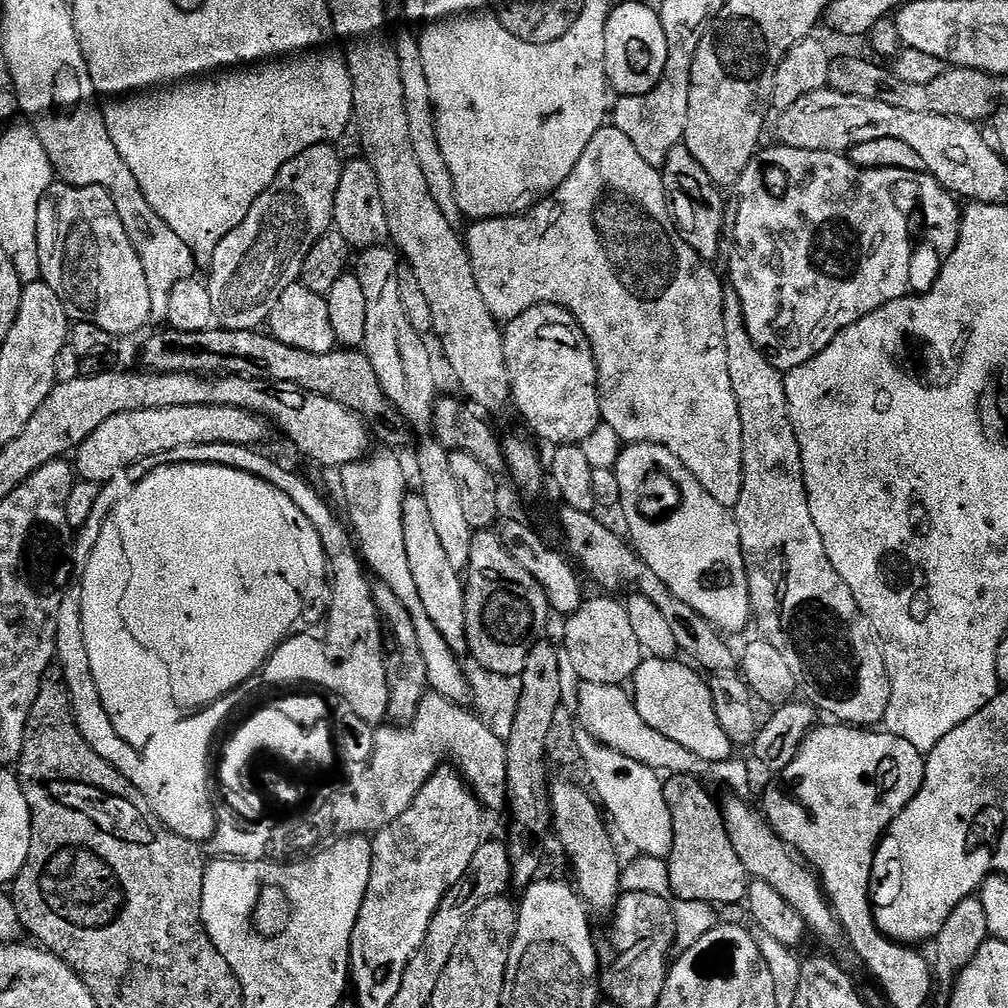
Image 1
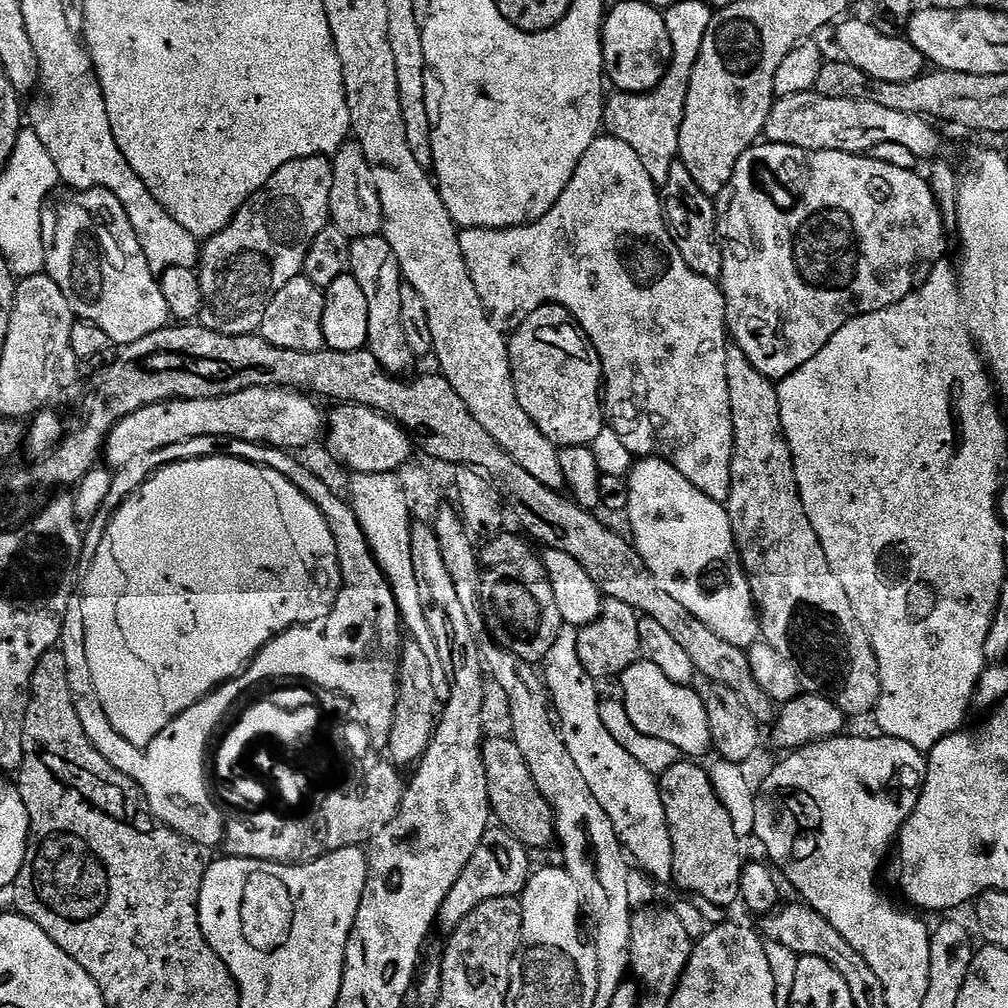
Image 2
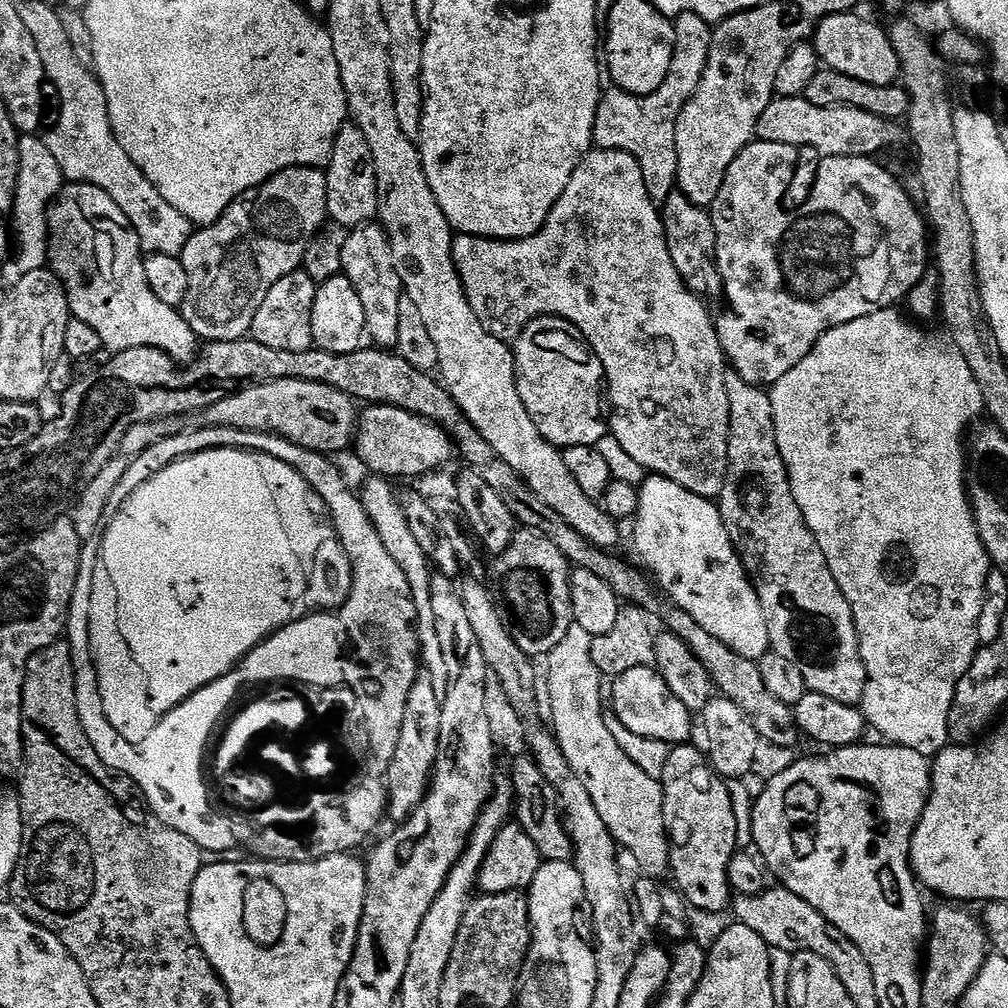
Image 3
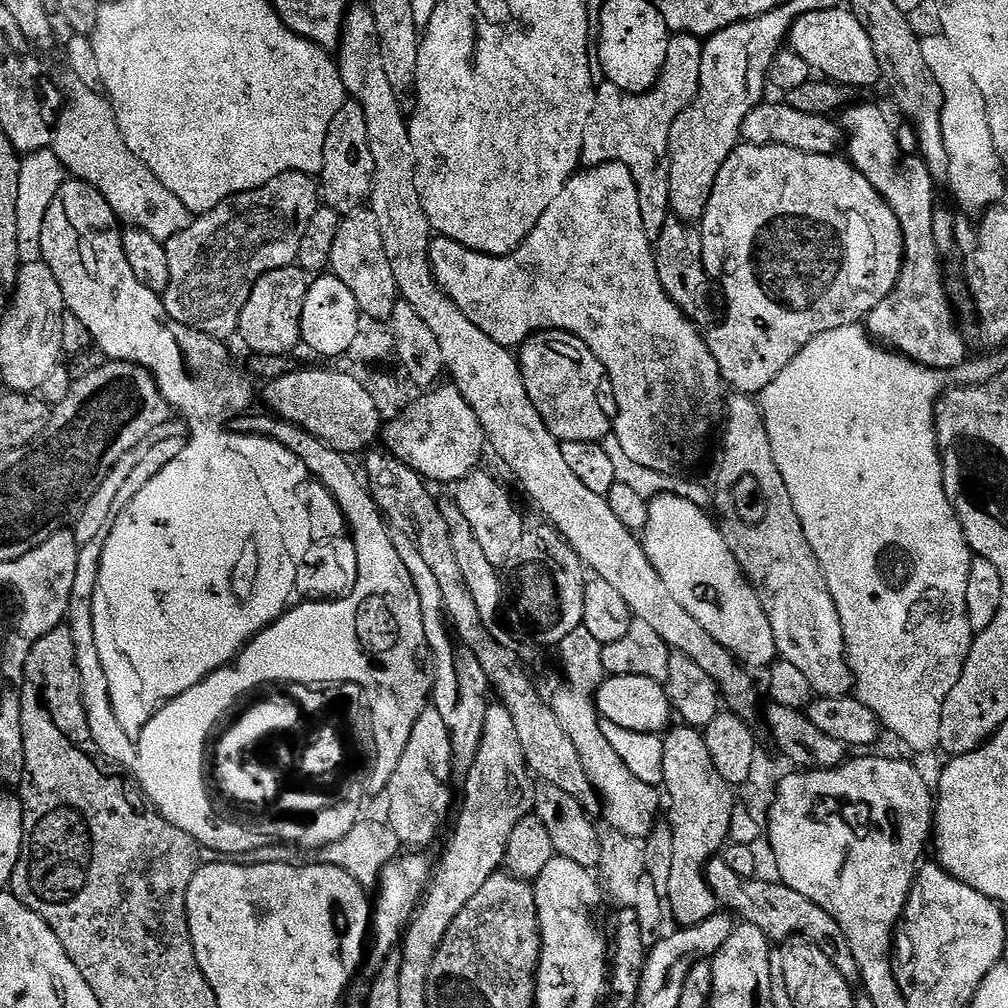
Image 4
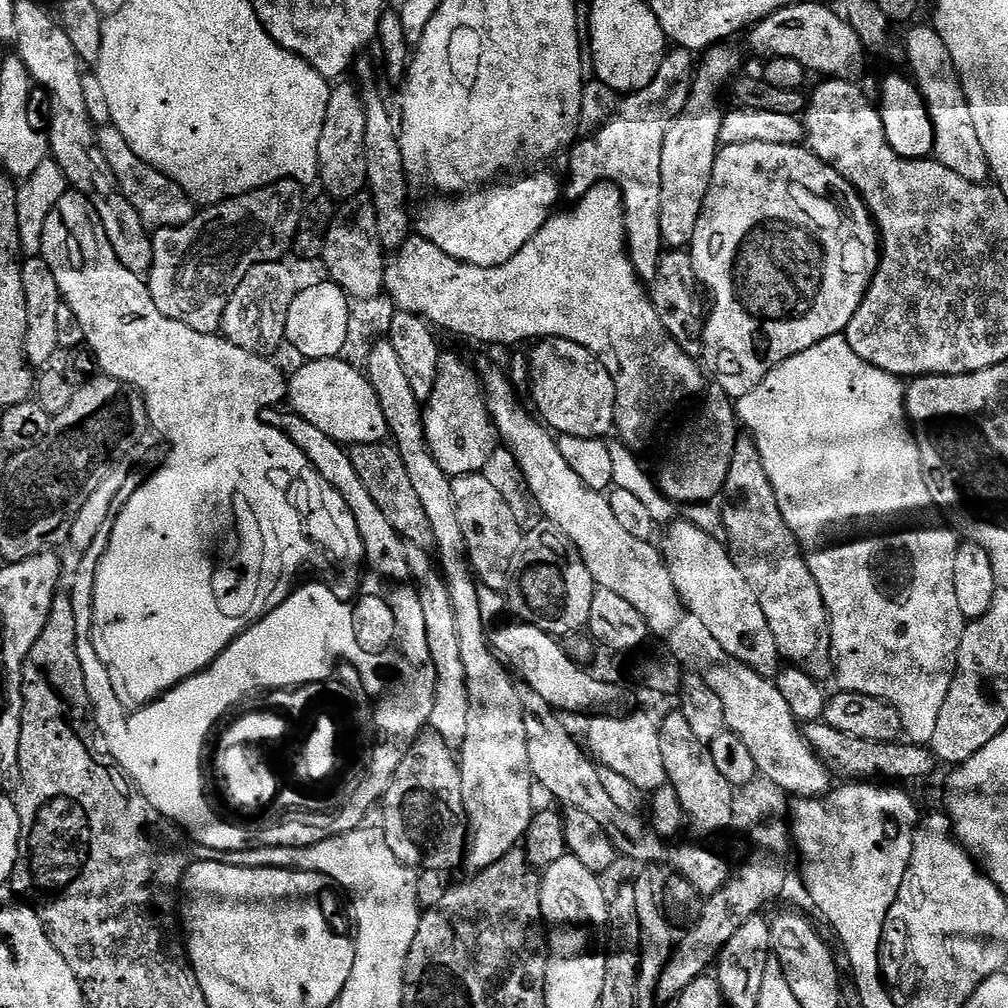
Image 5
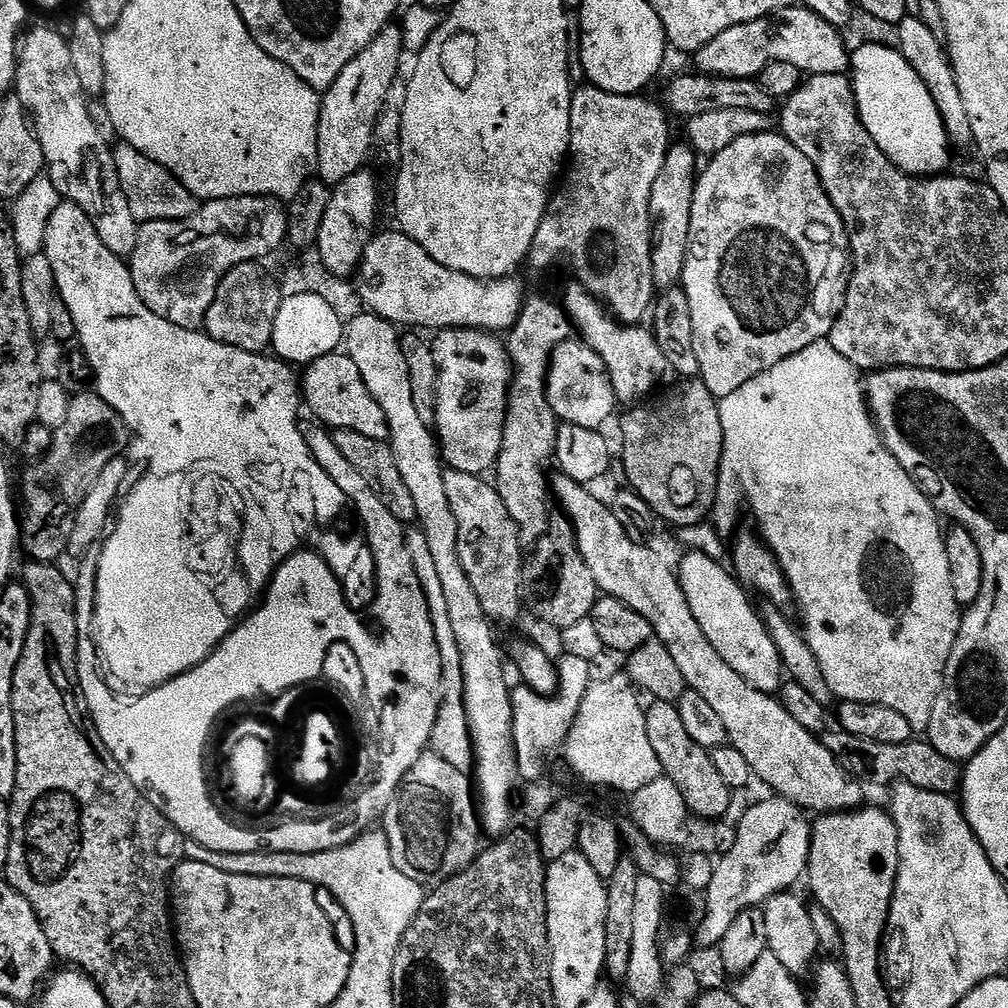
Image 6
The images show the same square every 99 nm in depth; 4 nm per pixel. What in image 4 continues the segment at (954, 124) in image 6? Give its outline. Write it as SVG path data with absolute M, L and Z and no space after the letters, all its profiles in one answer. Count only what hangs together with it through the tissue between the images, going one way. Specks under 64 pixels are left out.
M942 34L926 37L921 39L920 45L926 57L926 66L930 66L942 92L942 134L946 142L946 154L950 154L947 187L952 187L957 202L966 211L983 213L1003 201L1000 199L1004 196L1006 176L990 134L990 118L984 108L984 99L978 86L974 86L974 78L970 78L958 50L954 50L954 45L950 43L950 38Z

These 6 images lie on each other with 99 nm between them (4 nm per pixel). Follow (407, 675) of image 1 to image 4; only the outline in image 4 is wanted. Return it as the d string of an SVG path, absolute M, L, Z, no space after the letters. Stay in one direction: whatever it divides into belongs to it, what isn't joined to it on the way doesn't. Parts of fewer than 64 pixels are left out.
M425 706L422 714L414 722L414 731L410 734L410 742L406 742L406 750L399 759L398 768L390 778L386 789L388 796L388 816L386 823L394 830L401 845L408 850L428 850L440 836L444 823L448 820L448 806L452 802L452 739L448 729L448 717L438 714L434 706Z

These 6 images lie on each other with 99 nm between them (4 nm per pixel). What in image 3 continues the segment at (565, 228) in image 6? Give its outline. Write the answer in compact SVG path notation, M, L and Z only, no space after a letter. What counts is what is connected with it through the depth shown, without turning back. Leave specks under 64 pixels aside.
M683 12L675 17L676 49L670 62L670 74L666 82L649 96L601 95L598 114L594 118L592 142L596 148L623 148L642 166L650 198L657 206L663 206L666 198L677 191L678 150L676 149L676 123L690 98L702 82L706 62L710 54L713 25L706 23L698 14Z

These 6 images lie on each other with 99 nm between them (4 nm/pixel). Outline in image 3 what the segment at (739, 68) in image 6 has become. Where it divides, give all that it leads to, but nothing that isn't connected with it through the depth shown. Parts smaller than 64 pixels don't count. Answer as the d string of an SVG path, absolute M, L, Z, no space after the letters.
M855 11L834 14L817 24L814 43L821 65L832 68L838 74L850 74L850 78L858 78L858 82L870 82L870 86L896 84L900 80L900 59L894 52L894 46L890 42L887 31L883 27L879 28L874 21L863 20L862 17L856 15Z

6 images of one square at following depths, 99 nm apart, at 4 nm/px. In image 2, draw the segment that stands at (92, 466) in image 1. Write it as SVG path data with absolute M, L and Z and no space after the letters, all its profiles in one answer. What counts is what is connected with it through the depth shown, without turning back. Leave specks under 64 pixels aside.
M247 388L229 396L218 398L190 398L189 400L163 400L145 408L139 408L134 414L122 418L110 430L104 441L103 459L112 470L124 468L134 458L142 458L142 454L150 454L154 450L162 450L166 446L178 446L178 442L190 442L190 438L218 438L220 441L241 440L251 444L265 444L271 448L297 450L308 448L316 439L326 432L326 412L323 412L311 395L295 391L291 388Z

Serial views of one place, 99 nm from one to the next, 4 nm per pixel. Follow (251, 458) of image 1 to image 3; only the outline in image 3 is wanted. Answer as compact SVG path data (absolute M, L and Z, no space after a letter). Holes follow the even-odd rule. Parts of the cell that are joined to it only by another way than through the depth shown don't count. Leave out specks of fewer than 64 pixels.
M203 426L204 428L192 428L182 430L170 438L162 438L162 442L154 442L142 454L131 457L128 461L128 476L119 480L114 494L110 494L110 502L106 502L107 512L113 512L122 508L126 498L138 490L138 486L146 486L154 474L166 470L174 462L186 459L199 452L209 452L215 448L237 448L243 452L261 452L270 458L278 458L278 462L286 462L286 466L294 466L306 482L310 482L313 490L322 498L322 502L328 507L328 513L332 519L336 533L340 541L344 543L346 554L352 563L352 592L341 607L335 610L325 610L319 614L304 616L301 620L293 620L291 624L273 632L267 640L263 640L258 647L252 649L238 667L227 672L222 678L210 682L199 688L193 696L186 698L174 710L167 712L160 719L158 726L154 726L154 734L143 740L127 740L123 734L118 734L110 726L110 722L104 713L104 707L99 702L86 704L78 703L78 718L90 738L90 746L102 758L102 762L113 773L128 776L136 783L137 788L142 790L142 795L152 813L166 826L178 830L178 834L186 834L205 853L228 852L236 844L236 832L232 829L233 821L229 819L224 804L216 802L215 790L224 790L224 784L216 784L216 764L220 764L220 748L228 743L228 728L232 728L232 720L243 720L244 715L252 708L260 707L260 704L280 704L280 676L297 676L304 680L319 681L320 684L329 684L332 690L340 690L343 684L349 684L356 691L356 700L364 711L364 724L368 727L366 739L368 742L368 754L370 768L373 772L387 773L389 764L394 758L394 750L398 746L398 737L402 734L402 718L406 714L406 698L410 698L410 686L416 681L416 675L422 671L422 657L420 655L420 639L418 638L418 621L416 607L412 601L410 582L406 582L406 573L394 562L390 556L390 550L386 550L381 535L370 520L370 514L366 512L366 506L362 506L357 489L348 485L346 477L340 473L340 468L335 464L335 459L329 458L323 452L308 450L306 446L298 446L281 436L275 436L273 432L255 432L254 430L238 430L230 426ZM276 676L276 684L240 684L240 716L220 716L221 709L236 692L238 681L259 680L264 677ZM200 756L208 756L208 764L199 768Z

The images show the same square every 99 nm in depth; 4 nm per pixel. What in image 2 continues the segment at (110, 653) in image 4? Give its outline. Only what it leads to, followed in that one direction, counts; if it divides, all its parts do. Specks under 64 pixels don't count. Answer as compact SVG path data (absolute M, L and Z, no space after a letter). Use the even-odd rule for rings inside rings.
M105 188L57 191L42 210L42 238L46 274L58 282L58 290L66 294L73 317L89 320L98 326L116 346L132 344L138 338L146 338L146 334L169 327L170 313L157 273L150 270L146 254L138 242L138 234L134 226L130 226L130 218L126 218L126 210L122 210L122 202L118 202L114 194ZM221 454L167 464L135 489L116 512L115 524L107 535L108 539L102 548L91 553L92 565L89 568L87 565L82 580L86 662L90 662L94 690L112 730L127 737L131 745L147 749L177 716L190 710L190 706L204 699L209 692L216 691L221 684L241 675L252 659L280 633L290 628L316 626L324 621L334 610L344 579L340 573L340 555L334 534L330 534L330 526L322 510L318 510L318 506L314 506L314 502L310 502L310 498L306 498L306 494L302 494L302 490L298 490L298 486L294 486L294 482L282 474L269 468L260 468L257 464L248 464L244 460L231 460L229 456Z

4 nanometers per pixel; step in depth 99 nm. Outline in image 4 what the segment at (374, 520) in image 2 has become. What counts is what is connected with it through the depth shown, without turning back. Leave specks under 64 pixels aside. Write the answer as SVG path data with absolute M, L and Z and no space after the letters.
M396 532L392 537L392 541L394 542L394 550L398 550L398 555L402 557L402 562L406 565L406 570L410 570L410 578L418 590L418 602L422 606L422 622L426 630L424 643L430 657L430 671L432 673L432 695L430 700L438 710L438 714L450 717L454 714L454 706L458 702L457 649L452 648L453 637L450 635L450 628L446 623L442 589L438 587L438 581L435 580L434 573L430 571L428 563L423 560L422 554L418 554L418 546L415 545L411 536L407 536L406 533Z

